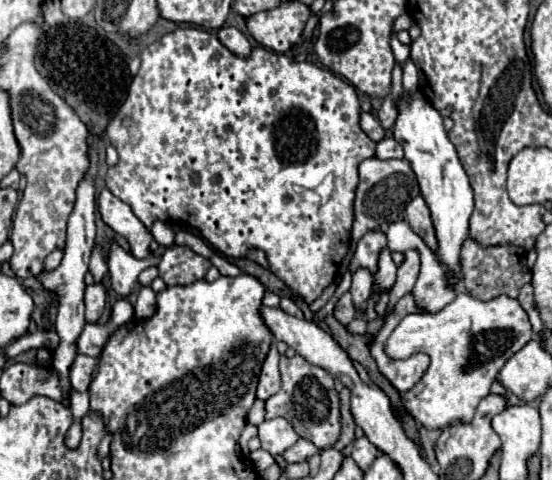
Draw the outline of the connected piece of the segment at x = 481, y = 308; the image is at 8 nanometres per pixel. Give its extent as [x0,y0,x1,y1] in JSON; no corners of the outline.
[386,292,532,430]

